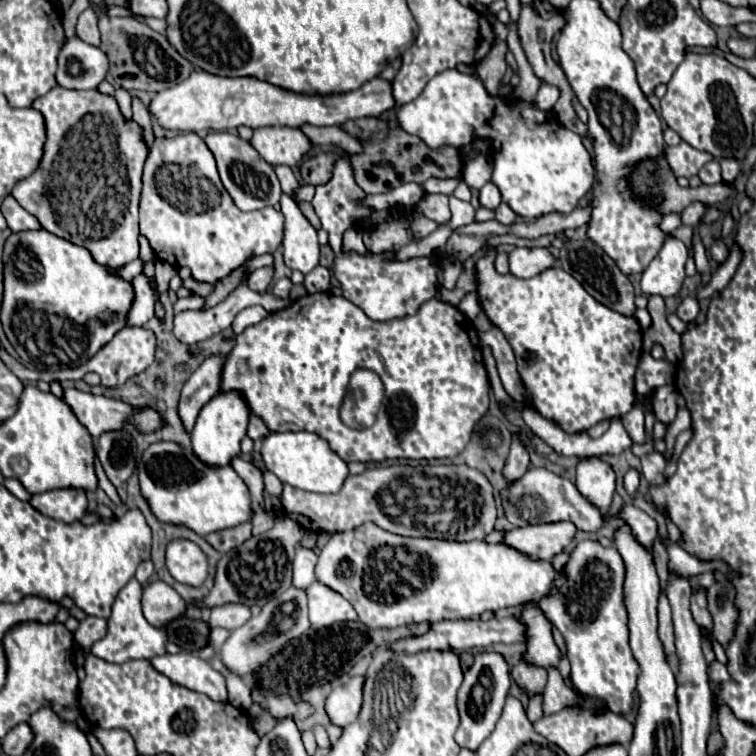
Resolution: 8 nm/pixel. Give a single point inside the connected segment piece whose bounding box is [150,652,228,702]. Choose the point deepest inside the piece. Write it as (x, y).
(185, 669)

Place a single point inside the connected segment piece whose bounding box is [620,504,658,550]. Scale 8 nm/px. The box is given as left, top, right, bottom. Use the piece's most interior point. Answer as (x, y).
(645, 529)

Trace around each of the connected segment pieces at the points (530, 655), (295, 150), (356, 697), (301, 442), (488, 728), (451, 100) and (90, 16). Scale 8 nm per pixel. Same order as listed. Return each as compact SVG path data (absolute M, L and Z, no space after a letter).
M534 606L532 610L526 610L522 614L522 622L526 624L526 634L528 634L526 660L544 668L558 664L560 650L552 640L550 622L542 616L540 608Z
M256 128L250 144L272 166L296 166L312 152L312 140L298 128Z
M354 676L348 684L334 688L326 698L326 714L332 724L338 728L346 728L358 718L360 704L362 704L362 676Z
M274 432L262 440L262 460L270 472L274 472L284 484L290 484L308 492L338 492L346 480L348 466L326 440L310 432Z
M478 652L474 664L466 670L464 682L458 690L458 710L460 710L460 726L456 730L456 742L470 750L476 750L482 740L492 732L496 720L500 718L504 698L508 694L512 676L510 668L502 654L498 652Z
M444 70L436 74L414 102L404 104L398 110L398 120L402 130L420 136L432 150L440 150L444 146L460 148L462 144L468 144L476 138L486 140L490 144L494 160L492 182L498 186L502 202L506 202L520 218L526 220L536 220L552 212L564 212L564 214L572 212L578 206L580 198L584 198L594 184L592 158L578 134L560 126L560 122L550 112L536 110L528 102L516 100L508 104L500 96L490 96L476 74L462 74L458 70Z
M92 8L84 10L80 16L78 16L78 22L76 22L76 34L80 40L92 44L92 46L98 46L100 44L100 32L98 32L98 16Z

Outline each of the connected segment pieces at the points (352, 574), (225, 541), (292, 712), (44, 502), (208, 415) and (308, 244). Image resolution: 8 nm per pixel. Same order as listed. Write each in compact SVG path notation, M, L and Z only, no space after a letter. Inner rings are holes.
M364 522L350 532L332 534L320 550L316 564L316 578L328 588L342 594L358 612L358 618L368 628L396 628L414 622L442 622L460 618L478 618L486 610L500 610L510 606L540 604L542 598L554 596L568 580L564 568L556 570L550 560L532 560L508 544L488 544L484 540L450 542L434 538L406 538Z
M248 522L248 524L238 524L236 528L224 528L224 530L220 530L220 532L208 534L208 536L204 536L204 538L206 538L208 544L212 544L218 552L224 554L224 552L240 546L244 540L250 538L250 526L252 526L250 522Z
M252 688L252 700L256 700L262 708L266 708L276 718L286 718L286 716L306 718L308 714L312 714L312 706L306 702L294 702L288 696L264 696L262 690L256 688Z
M56 488L56 490L32 494L30 504L44 516L62 522L80 520L88 508L86 494L80 488Z
M218 392L198 414L198 420L192 428L192 448L196 456L208 466L224 466L230 464L234 456L240 452L240 440L246 436L250 418L250 408L240 392Z
M282 194L280 204L286 220L282 238L284 262L290 270L300 270L302 274L308 274L318 266L318 256L320 256L316 230L290 196Z

